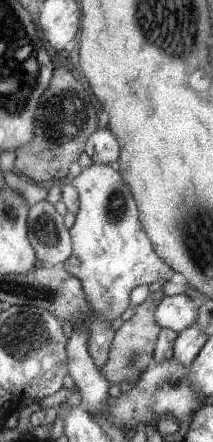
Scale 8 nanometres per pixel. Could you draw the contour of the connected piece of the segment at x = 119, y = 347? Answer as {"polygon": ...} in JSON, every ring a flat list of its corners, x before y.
{"polygon":[[160,290,148,294,146,299,134,308,134,313,129,319,120,321,115,325,115,333,109,345,108,359,99,368,101,374,108,379,110,384,116,383,119,385,119,383,125,381,129,387,133,386,141,373,149,366,152,361,155,341,158,332,161,330,154,319,153,313,164,296]]}

